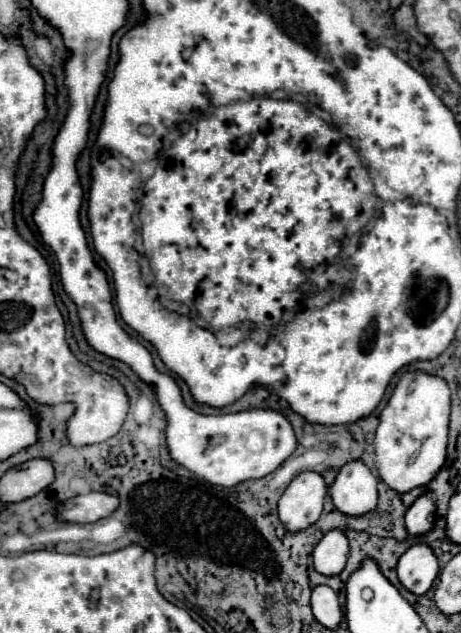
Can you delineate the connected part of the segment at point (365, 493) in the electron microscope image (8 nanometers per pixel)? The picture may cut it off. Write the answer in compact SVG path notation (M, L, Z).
M358 460L348 462L336 476L330 488L330 498L344 516L364 516L376 510L378 482L370 468Z

